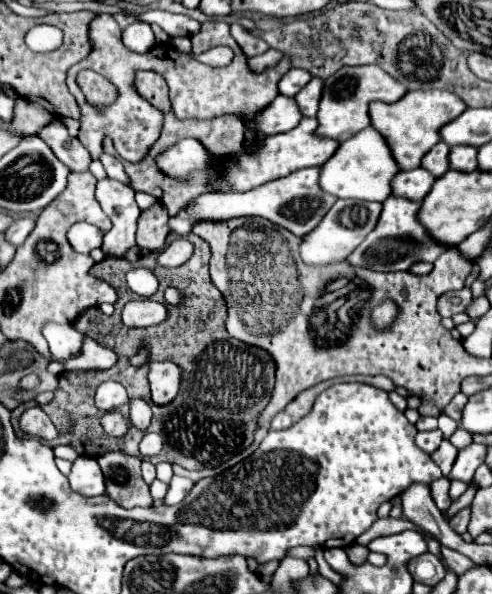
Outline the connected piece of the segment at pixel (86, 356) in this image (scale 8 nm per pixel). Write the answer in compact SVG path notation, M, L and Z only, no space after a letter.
M86 337L86 345L80 349L80 355L76 359L64 359L62 367L68 371L76 369L110 369L118 361L118 355L102 345L98 345L94 339Z

